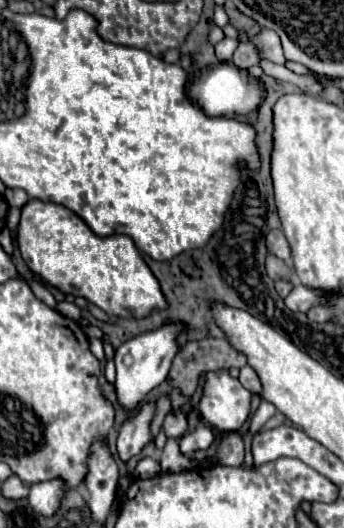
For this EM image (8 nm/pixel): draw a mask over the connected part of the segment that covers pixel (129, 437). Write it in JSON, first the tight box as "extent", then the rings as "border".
{"extent":[117,402,155,462],"border":[[[143,402],[121,426],[117,436],[117,452],[123,462],[129,462],[131,456],[137,456],[149,442],[151,436],[151,420],[155,414],[155,402]]]}

